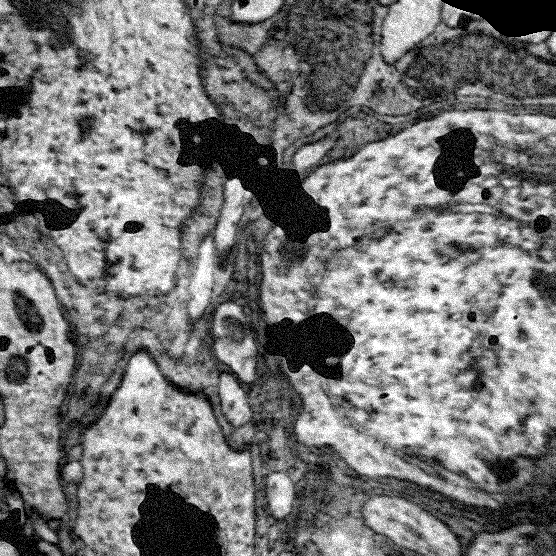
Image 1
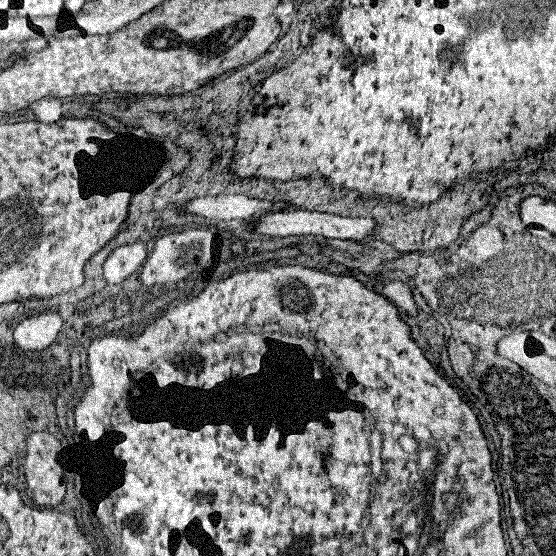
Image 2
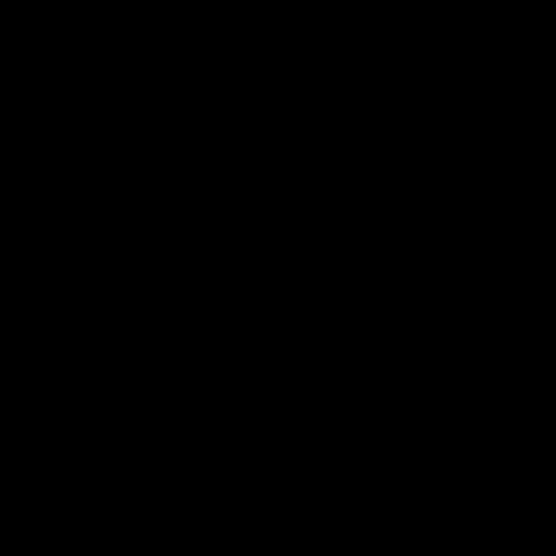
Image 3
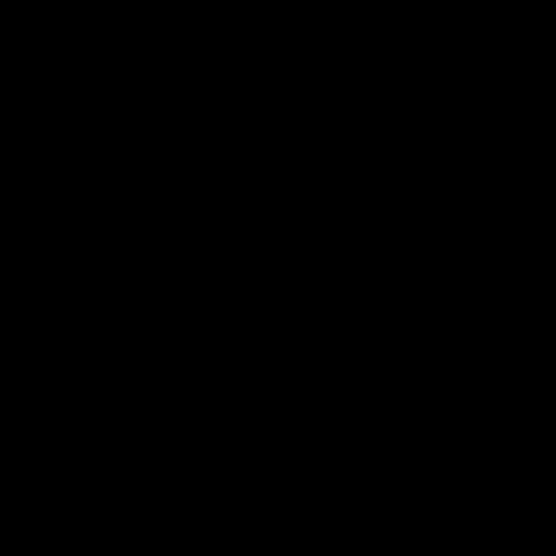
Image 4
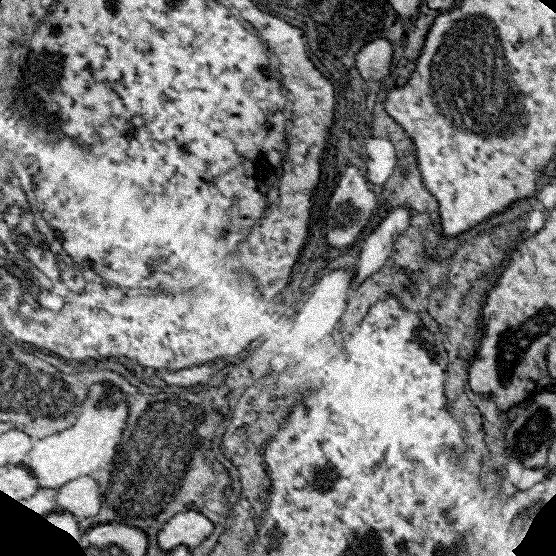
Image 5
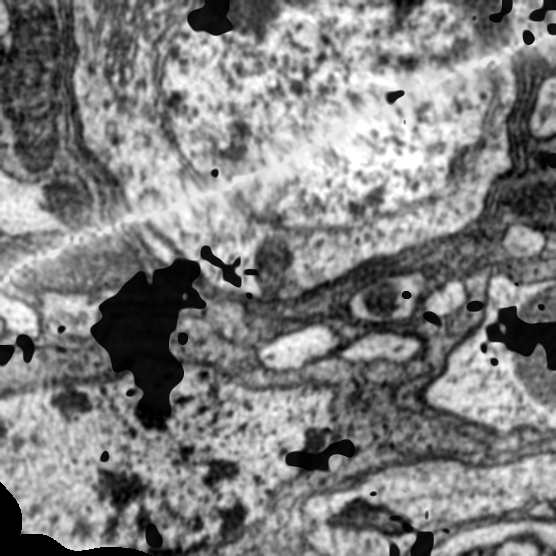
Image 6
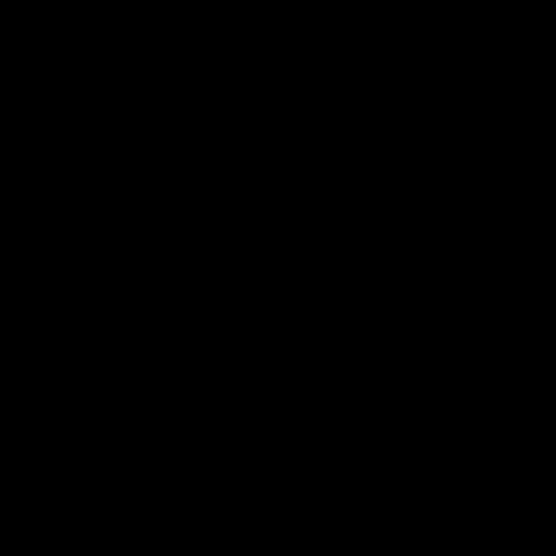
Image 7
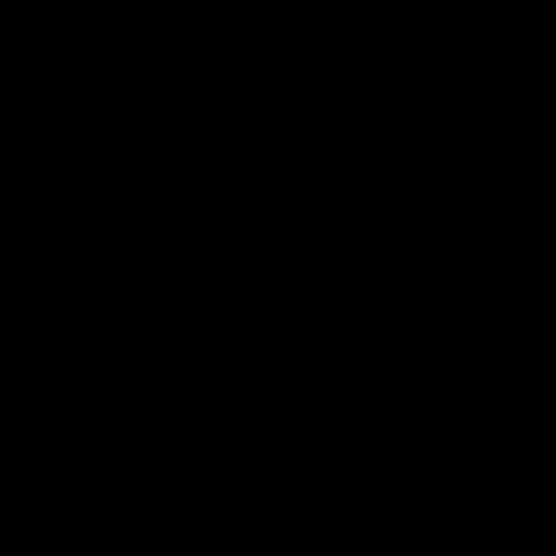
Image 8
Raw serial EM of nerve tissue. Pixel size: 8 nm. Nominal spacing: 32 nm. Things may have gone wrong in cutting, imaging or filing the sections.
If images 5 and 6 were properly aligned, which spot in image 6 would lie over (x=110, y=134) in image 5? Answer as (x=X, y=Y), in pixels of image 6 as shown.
(x=284, y=69)

